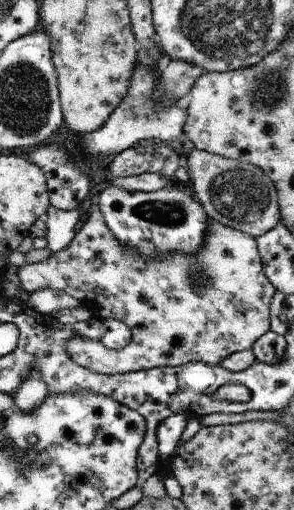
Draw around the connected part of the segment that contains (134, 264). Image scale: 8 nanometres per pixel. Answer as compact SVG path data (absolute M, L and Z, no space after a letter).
M93 195L89 217L65 250L52 254L38 263L25 263L18 268L18 277L27 293L36 290L66 292L77 298L92 313L124 322L132 331L132 340L122 349L107 348L101 341L74 337L65 350L71 360L99 374L127 374L155 367L180 367L188 362L201 361L219 365L231 354L252 348L253 343L270 330L270 306L276 288L269 282L257 248L249 234L223 226L207 218L209 232L197 254L165 254L151 258L136 247L126 246L108 228L100 208L100 196Z

